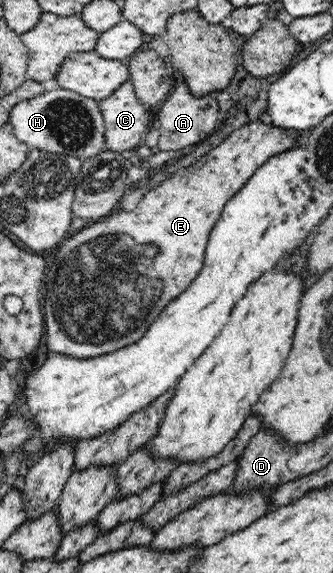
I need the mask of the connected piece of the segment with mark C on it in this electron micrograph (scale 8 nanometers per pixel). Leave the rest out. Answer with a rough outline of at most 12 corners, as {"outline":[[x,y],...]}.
{"outline":[[127,80],[99,102],[106,149],[134,151],[152,121]]}

